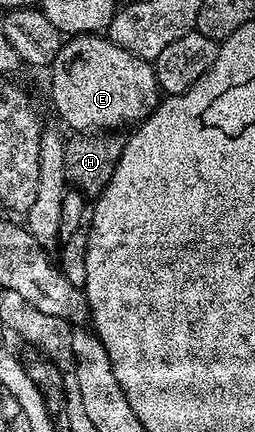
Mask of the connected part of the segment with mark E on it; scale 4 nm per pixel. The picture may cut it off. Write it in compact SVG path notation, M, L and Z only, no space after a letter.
M103 34L73 35L61 42L58 57L50 64L52 71L52 103L60 119L76 133L112 133L124 129L127 123L139 124L156 108L162 92L156 86L156 68L147 59L139 59L134 53L114 45Z

